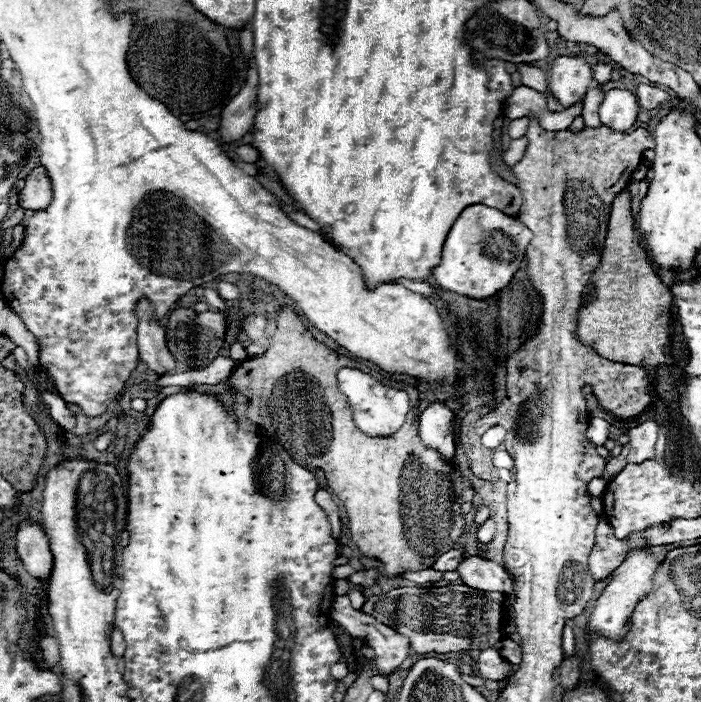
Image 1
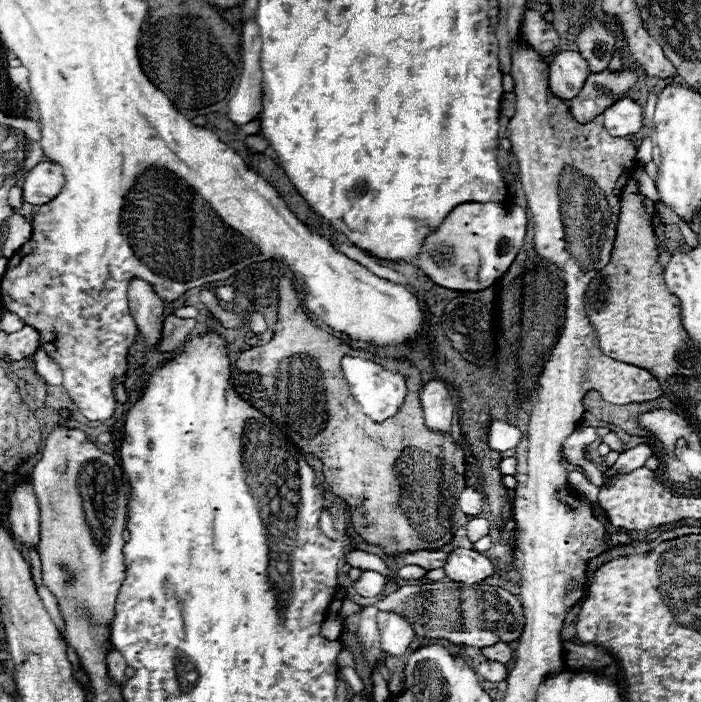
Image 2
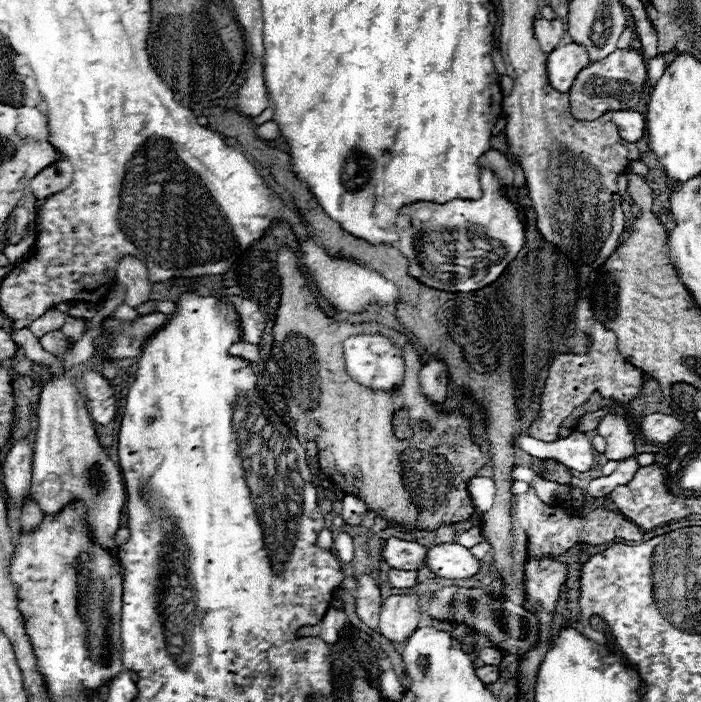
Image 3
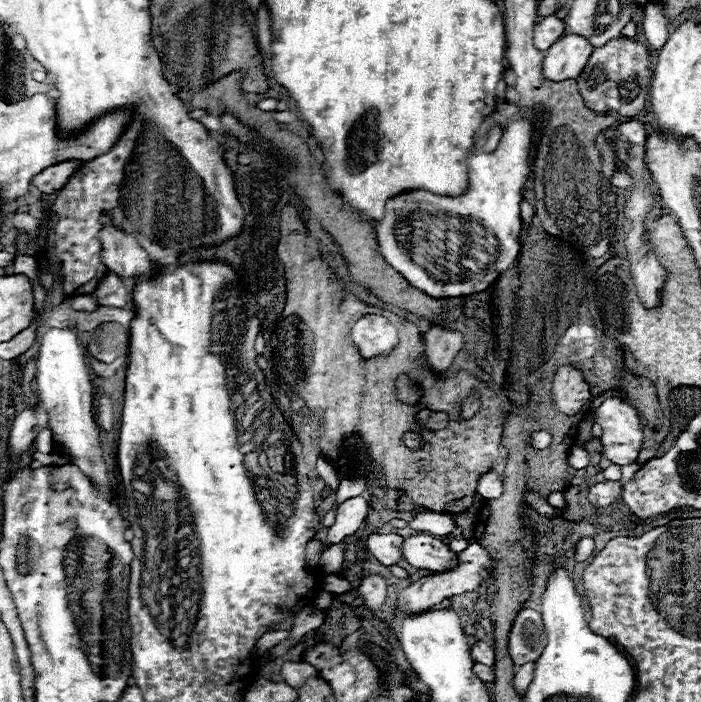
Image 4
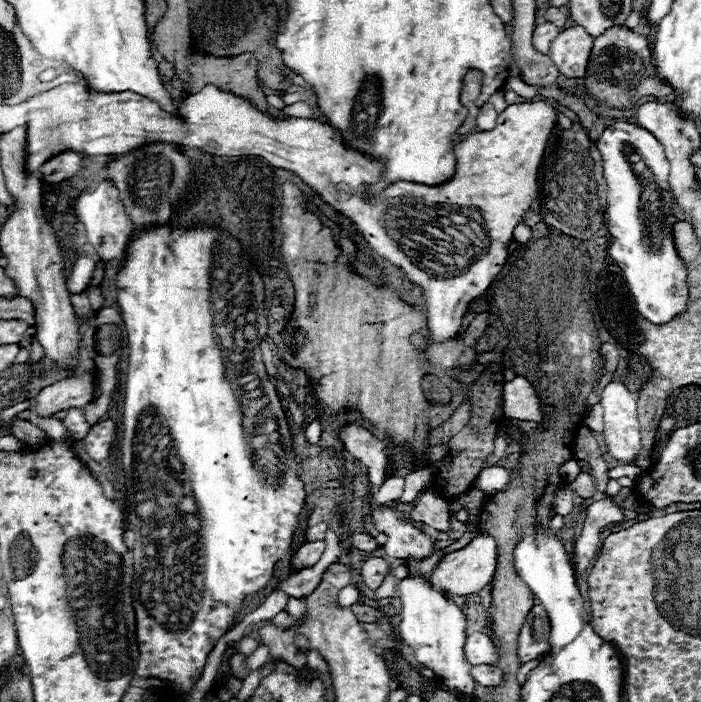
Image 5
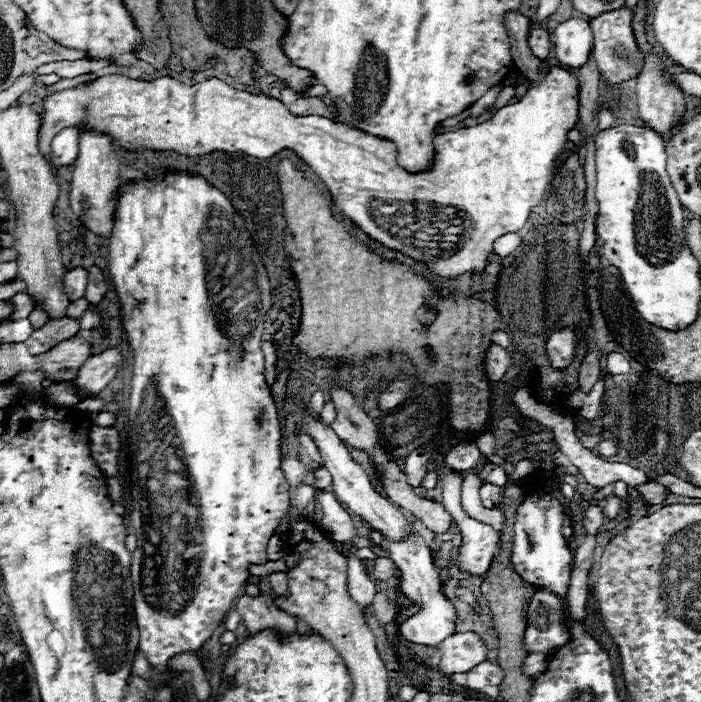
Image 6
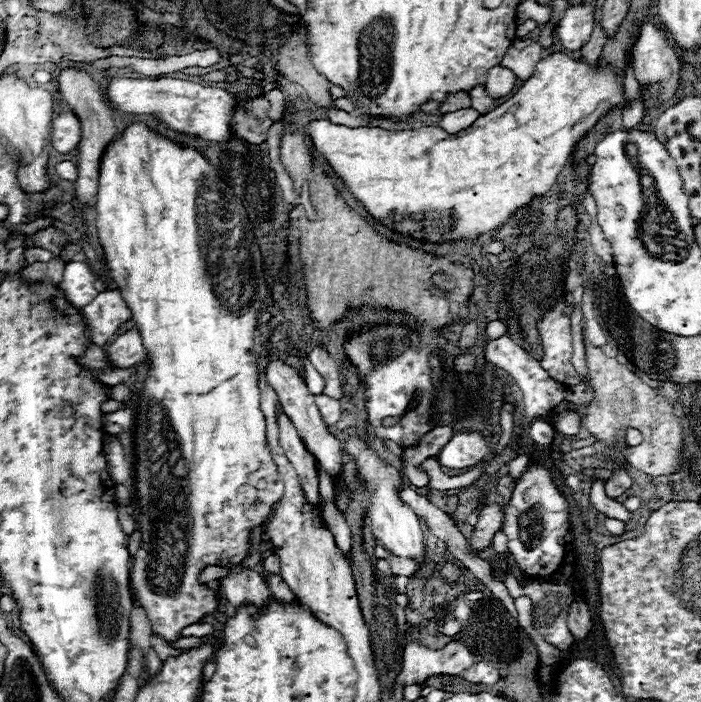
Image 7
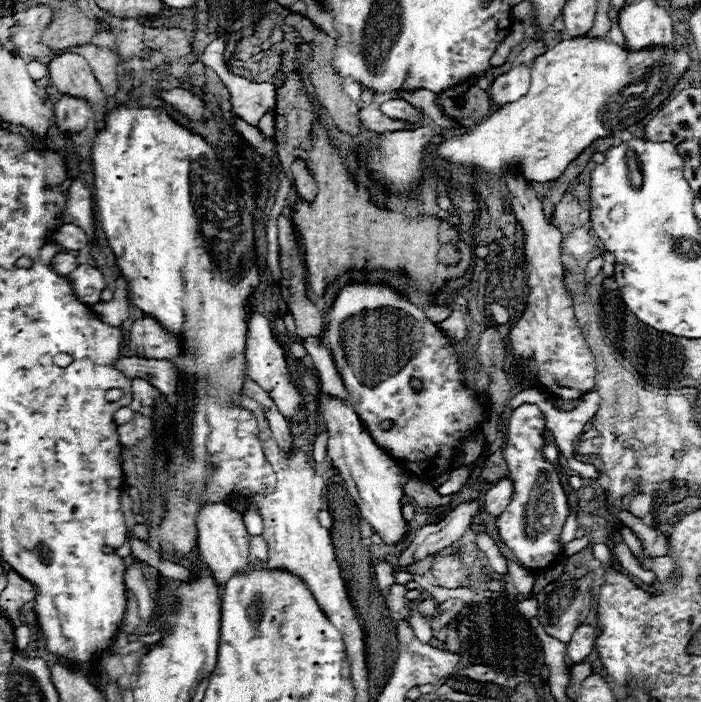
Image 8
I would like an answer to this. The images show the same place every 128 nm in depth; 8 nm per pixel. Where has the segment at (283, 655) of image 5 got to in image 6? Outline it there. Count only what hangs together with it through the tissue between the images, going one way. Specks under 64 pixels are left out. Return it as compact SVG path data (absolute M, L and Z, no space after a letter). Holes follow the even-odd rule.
M264 594L260 598L244 596L238 600L238 610L244 618L244 626L250 634L256 634L266 628L274 628L276 632L290 636L296 632L296 618L274 606L272 596Z

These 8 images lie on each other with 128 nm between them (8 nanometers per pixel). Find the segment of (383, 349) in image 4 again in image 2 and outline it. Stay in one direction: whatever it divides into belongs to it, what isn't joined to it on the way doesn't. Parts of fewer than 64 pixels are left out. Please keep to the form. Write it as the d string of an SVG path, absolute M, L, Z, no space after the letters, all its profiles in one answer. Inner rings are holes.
M352 356L342 358L342 372L348 382L350 394L360 404L360 410L368 418L372 418L374 422L382 422L386 418L392 418L398 412L398 408L404 404L406 382L400 374L392 374L390 370L382 370L382 366L374 364L372 360L360 360L360 358L352 358Z

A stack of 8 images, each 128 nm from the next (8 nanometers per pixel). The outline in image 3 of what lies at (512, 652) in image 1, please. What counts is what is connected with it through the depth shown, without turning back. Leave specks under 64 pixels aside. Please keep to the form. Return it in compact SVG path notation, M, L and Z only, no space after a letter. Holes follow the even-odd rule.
M482 648L478 658L484 662L484 664L500 664L502 662L502 652L498 648Z

